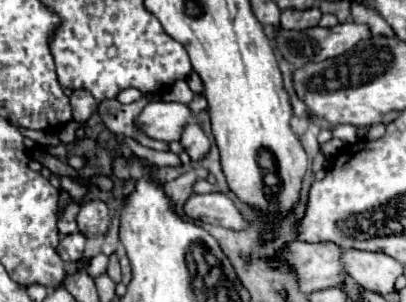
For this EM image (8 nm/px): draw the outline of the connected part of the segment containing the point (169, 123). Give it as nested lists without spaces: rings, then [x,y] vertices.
[[[154,101],[142,109],[136,127],[152,139],[170,143],[180,139],[182,129],[188,125],[188,121],[190,121],[188,105]]]

